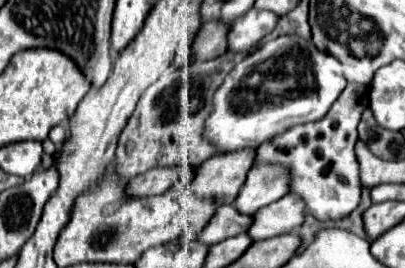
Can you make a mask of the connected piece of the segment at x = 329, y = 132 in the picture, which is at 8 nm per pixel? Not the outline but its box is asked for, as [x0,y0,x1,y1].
[255,84,367,220]

